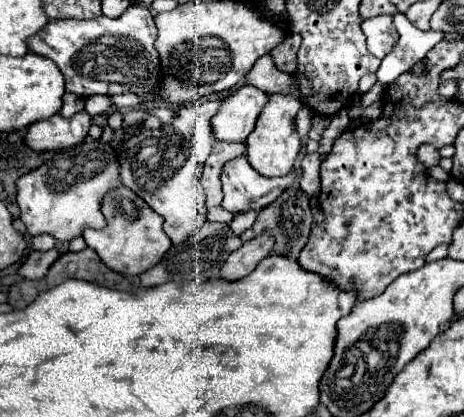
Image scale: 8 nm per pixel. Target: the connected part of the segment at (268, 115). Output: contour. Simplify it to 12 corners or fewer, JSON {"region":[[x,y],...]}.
{"region":[[269,94],[245,142],[261,176],[285,176],[301,150],[301,100]]}

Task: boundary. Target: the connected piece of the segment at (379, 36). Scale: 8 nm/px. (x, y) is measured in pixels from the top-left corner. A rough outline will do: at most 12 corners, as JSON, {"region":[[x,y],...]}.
{"region":[[393,18],[363,22],[367,48],[383,58],[393,50],[397,32]]}

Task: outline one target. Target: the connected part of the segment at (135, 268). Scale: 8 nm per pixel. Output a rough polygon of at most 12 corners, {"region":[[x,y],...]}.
{"region":[[121,186],[107,226],[83,238],[115,272],[143,274],[171,248],[163,218]]}

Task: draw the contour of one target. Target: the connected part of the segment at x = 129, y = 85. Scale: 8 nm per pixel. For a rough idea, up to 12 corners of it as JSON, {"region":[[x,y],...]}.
{"region":[[153,16],[51,20],[29,50],[65,90],[157,96]]}

